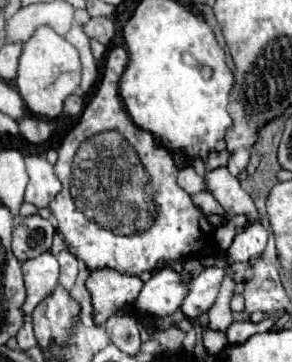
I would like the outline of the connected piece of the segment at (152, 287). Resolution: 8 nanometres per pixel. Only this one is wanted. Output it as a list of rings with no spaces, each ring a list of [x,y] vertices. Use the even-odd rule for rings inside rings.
[[[160,270],[158,274],[152,274],[150,280],[144,282],[136,298],[136,308],[144,314],[164,318],[178,310],[186,292],[188,288],[186,282],[182,282],[180,272]]]

